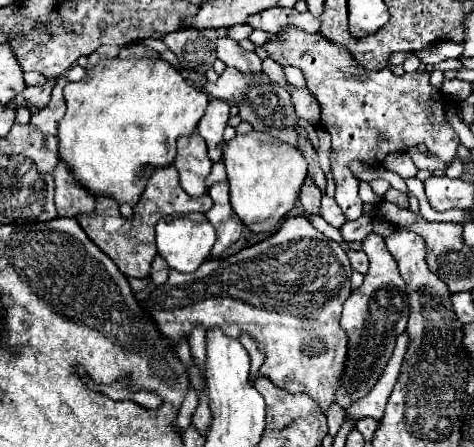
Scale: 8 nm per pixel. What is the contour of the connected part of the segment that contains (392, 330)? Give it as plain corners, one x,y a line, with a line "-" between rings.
377,233
367,235
367,239
363,241
363,251
369,257
369,271
361,287
355,289
343,303
341,315
341,327
349,335
349,359
345,375
341,379
341,387
337,389
337,403
341,407
349,407
373,389
393,353
395,339
407,327
409,317
407,285
397,271
397,263
393,263
393,257
385,247
385,239

